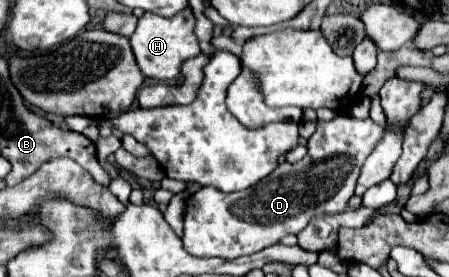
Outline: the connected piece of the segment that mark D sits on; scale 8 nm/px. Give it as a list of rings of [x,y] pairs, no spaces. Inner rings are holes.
[[[336,116],[330,122],[318,122],[314,136],[308,140],[308,154],[296,164],[280,164],[270,176],[254,184],[252,188],[224,194],[216,188],[200,188],[194,196],[186,200],[186,214],[184,214],[184,236],[182,244],[186,251],[196,258],[238,258],[246,254],[260,252],[272,244],[278,244],[288,234],[298,234],[302,228],[308,226],[310,218],[318,214],[340,214],[346,210],[348,200],[354,194],[356,180],[360,176],[360,168],[364,160],[370,156],[378,140],[382,138],[384,130],[372,122],[370,118],[358,120],[348,116]]]

